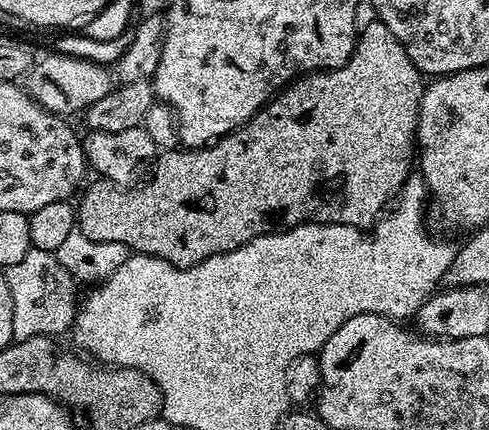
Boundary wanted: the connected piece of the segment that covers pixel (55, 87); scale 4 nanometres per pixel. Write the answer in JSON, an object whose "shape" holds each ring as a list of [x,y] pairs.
{"shape":[[[52,54],[46,59],[38,58],[23,79],[25,90],[43,109],[62,117],[80,116],[88,107],[95,105],[95,101],[107,97],[107,93],[113,90],[115,79],[108,66],[75,56]]]}

